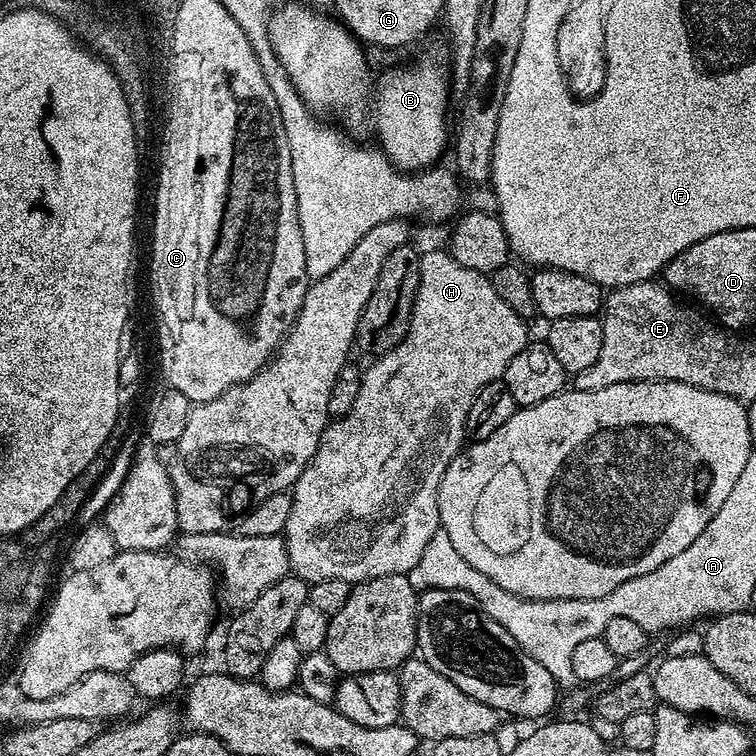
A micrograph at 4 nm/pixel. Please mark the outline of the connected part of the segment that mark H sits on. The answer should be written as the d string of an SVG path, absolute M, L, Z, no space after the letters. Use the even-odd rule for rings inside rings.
M447 250L426 252L420 258L420 277L418 278L418 290L412 307L410 326L406 330L406 338L394 346L386 354L375 357L368 369L363 369L360 377L360 389L354 404L344 416L335 417L325 428L320 438L320 445L316 447L316 453L311 462L302 470L302 474L292 485L292 505L290 506L290 518L286 518L283 530L284 545L288 555L289 569L309 586L322 582L326 578L341 579L351 584L364 583L373 576L403 576L422 558L422 550L430 538L440 530L440 515L438 514L438 502L436 491L440 485L440 479L446 474L446 466L459 454L466 444L464 431L466 430L466 414L470 414L470 406L474 406L474 398L487 384L497 383L503 377L506 366L510 366L510 358L518 354L530 342L525 317L514 314L502 298L498 298L498 290L494 290L491 279L485 273L478 270L466 270L460 262L454 262L452 253Z

